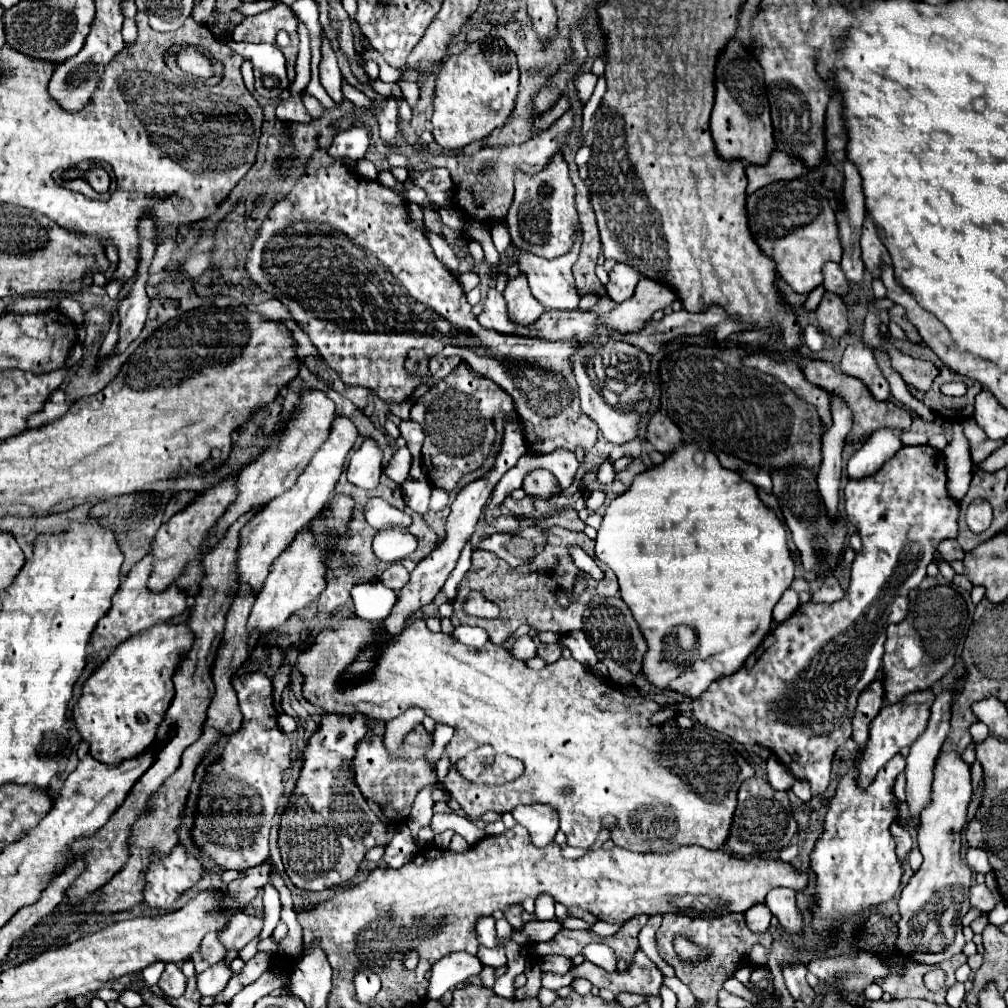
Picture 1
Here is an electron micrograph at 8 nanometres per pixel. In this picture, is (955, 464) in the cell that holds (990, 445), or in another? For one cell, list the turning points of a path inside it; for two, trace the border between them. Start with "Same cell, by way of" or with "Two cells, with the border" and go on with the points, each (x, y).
Two cells, with the border (961, 423), (961, 425), (963, 426), (964, 434), (966, 435), (966, 438), (968, 438), (968, 440), (970, 441), (971, 457), (975, 465)

